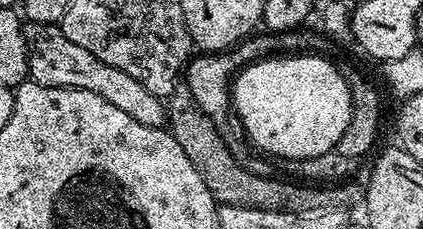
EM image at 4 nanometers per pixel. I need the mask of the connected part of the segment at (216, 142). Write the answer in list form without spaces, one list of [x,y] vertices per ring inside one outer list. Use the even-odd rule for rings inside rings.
[[[175,90],[168,97],[166,119],[168,131],[176,138],[176,142],[180,142],[180,146],[184,146],[184,154],[188,154],[188,162],[192,162],[192,166],[196,166],[196,170],[200,170],[200,178],[204,178],[208,190],[219,205],[231,204],[232,206],[259,208],[260,210],[303,212],[304,210],[336,210],[337,208],[350,210],[353,204],[361,205],[363,203],[364,188],[361,183],[342,182],[337,186],[311,186],[309,190],[303,191],[282,184],[266,183],[266,180],[262,178],[255,178],[244,166],[240,166],[236,162],[236,158],[232,158],[232,154],[228,154],[228,146],[224,146],[224,138],[220,138],[216,126],[208,118],[208,114],[204,114],[204,110],[200,110],[196,106],[190,93],[185,90]]]

